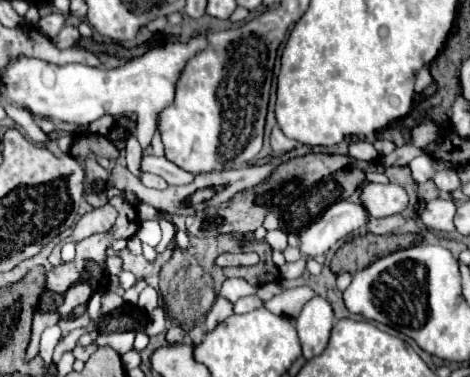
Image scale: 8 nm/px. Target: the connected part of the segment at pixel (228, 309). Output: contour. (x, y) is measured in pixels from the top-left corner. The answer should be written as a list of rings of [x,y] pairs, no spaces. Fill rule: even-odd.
[[[217,298],[217,302],[213,304],[213,308],[211,308],[211,312],[207,314],[207,320],[205,320],[205,326],[207,326],[207,330],[209,332],[213,332],[215,330],[215,326],[217,324],[221,324],[225,318],[229,318],[233,314],[233,304],[229,302],[229,300],[225,300],[225,298]]]

